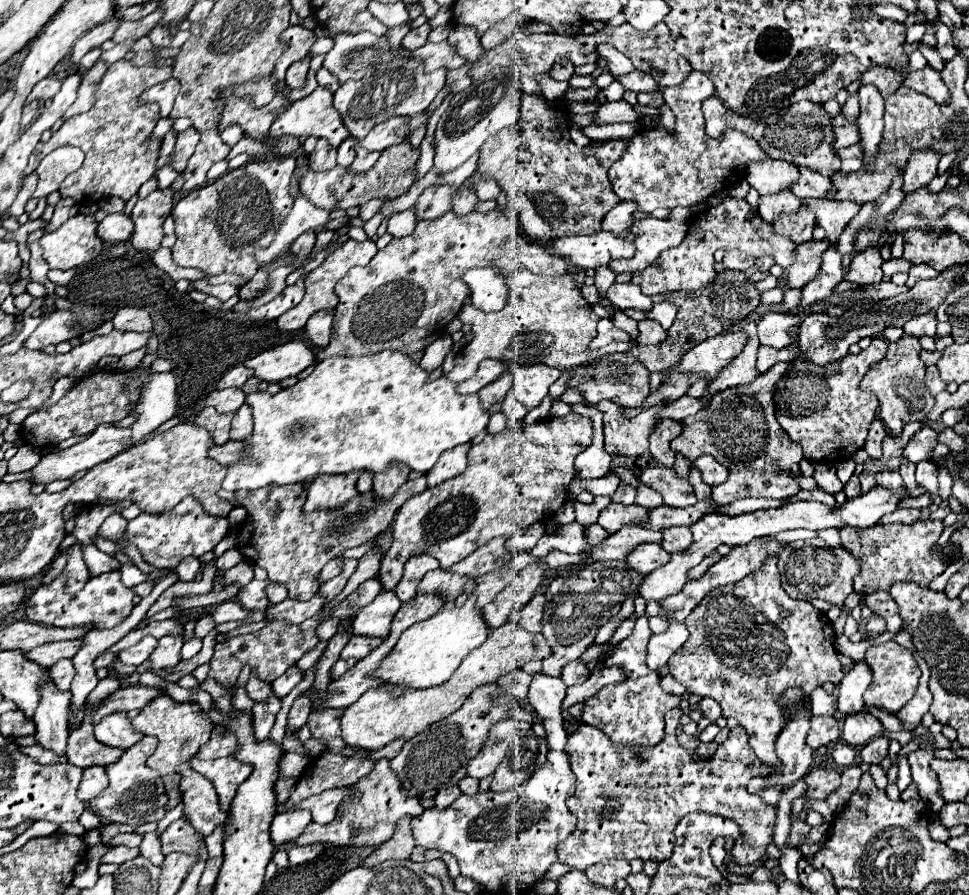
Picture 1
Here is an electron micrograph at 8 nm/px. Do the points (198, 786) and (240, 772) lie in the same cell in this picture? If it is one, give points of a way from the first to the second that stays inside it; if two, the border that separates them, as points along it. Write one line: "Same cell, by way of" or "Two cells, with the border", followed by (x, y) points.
Two cells, with the border (188, 765), (192, 766), (194, 771), (204, 776), (209, 782), (212, 782), (219, 799), (220, 809), (227, 813)

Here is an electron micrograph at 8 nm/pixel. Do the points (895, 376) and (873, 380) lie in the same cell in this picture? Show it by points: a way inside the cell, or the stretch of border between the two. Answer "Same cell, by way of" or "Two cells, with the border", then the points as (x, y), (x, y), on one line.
Same cell, by way of (885, 376)

